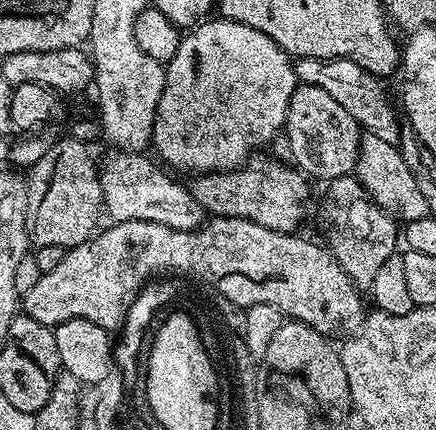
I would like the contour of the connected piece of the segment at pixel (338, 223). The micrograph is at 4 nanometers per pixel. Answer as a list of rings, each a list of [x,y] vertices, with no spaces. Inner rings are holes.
[[[355,174],[343,175],[327,180],[328,208],[324,215],[328,218],[328,240],[326,246],[332,252],[357,287],[371,288],[378,268],[386,257],[397,254],[398,223],[389,211],[383,211],[368,195],[366,189],[356,180]],[[397,227],[397,231],[396,231]]]

